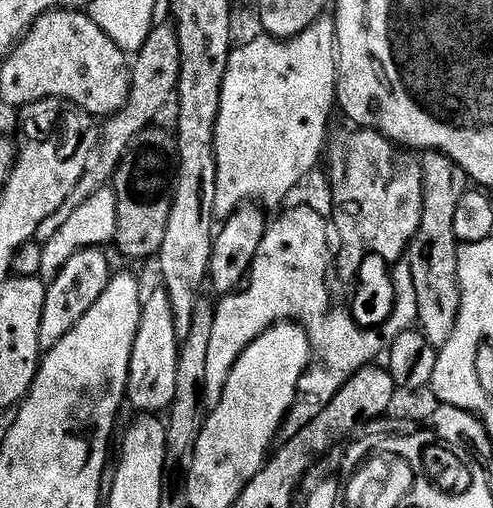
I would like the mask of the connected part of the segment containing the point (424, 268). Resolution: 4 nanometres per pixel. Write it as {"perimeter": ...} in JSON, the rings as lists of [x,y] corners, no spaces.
{"perimeter":[[[439,150],[426,151],[422,155],[421,165],[423,211],[417,232],[407,245],[405,266],[412,274],[413,287],[417,294],[418,329],[431,346],[442,348],[456,335],[460,319],[457,256],[461,244],[455,239],[453,219],[461,196],[469,189],[469,179],[467,173],[450,156]]]}

